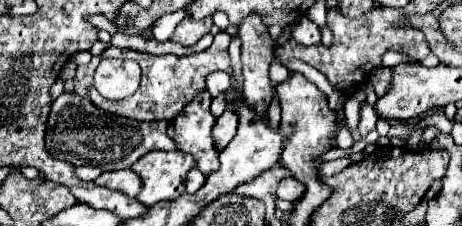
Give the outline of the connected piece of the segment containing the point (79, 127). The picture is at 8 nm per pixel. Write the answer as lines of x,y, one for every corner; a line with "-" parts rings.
62,94
52,102
52,110
46,126
46,150
74,166
98,166
100,170
122,170
132,168
132,164
152,150
176,150
174,140
168,138
168,120
158,120
138,128
138,138
132,140
132,118
116,118
102,112
90,102
82,100
78,94

